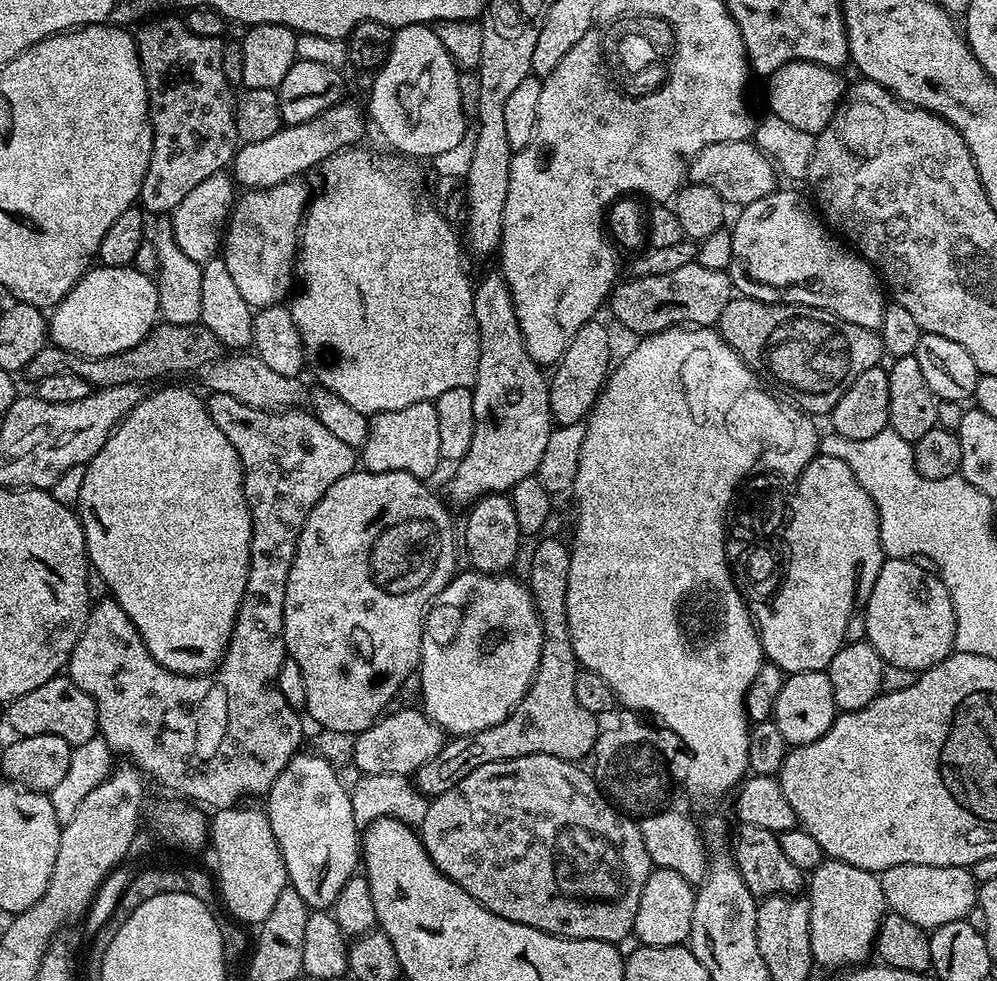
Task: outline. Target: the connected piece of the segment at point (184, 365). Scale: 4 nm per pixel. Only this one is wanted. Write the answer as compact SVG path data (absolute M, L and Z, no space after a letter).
M160 322L150 330L145 340L138 342L138 346L130 346L130 350L109 356L79 356L55 346L46 346L30 358L26 376L29 376L29 381L35 382L42 378L55 378L58 374L74 374L92 385L93 389L127 384L148 386L151 380L167 381L164 380L167 376L188 376L191 372L192 375L199 374L207 364L213 364L221 356L222 345L204 324L174 326Z

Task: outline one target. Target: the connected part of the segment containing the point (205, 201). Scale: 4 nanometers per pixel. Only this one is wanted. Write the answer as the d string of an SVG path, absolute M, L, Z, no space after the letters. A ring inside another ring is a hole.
M227 171L215 172L206 178L206 182L194 186L194 190L190 190L190 194L186 194L186 198L182 198L182 202L178 202L176 209L170 213L178 250L183 250L201 266L208 260L217 259L237 196L237 185Z

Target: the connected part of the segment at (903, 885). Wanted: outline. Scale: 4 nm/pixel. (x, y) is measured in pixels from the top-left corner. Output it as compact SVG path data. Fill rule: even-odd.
M890 866L879 873L884 903L895 915L931 930L946 922L965 919L978 904L978 885L968 868L958 866Z

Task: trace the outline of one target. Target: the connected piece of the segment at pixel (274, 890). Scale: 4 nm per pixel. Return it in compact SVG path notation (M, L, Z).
M233 806L231 808L222 808L215 813L216 817L210 820L210 848L216 851L216 872L218 877L218 892L224 896L224 904L240 920L252 926L258 926L270 914L270 909L274 907L274 901L278 894L289 887L288 871L284 865L284 859L280 853L278 842L274 838L274 830L270 830L267 811L260 810L255 812L252 808L245 806Z

